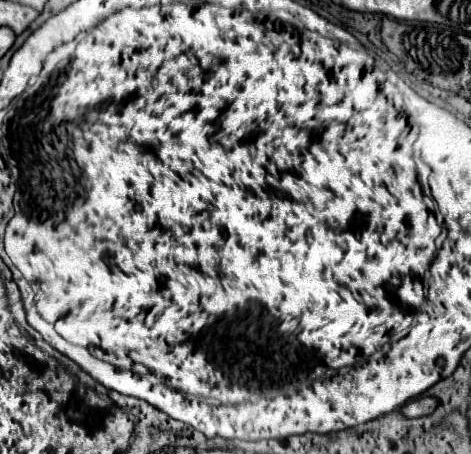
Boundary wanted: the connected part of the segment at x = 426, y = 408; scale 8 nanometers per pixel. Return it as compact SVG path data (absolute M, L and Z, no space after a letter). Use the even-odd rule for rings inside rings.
M420 397L420 399L414 399L414 401L406 403L404 407L400 407L400 411L406 417L424 417L424 415L430 415L438 407L438 403L440 401L434 397Z

